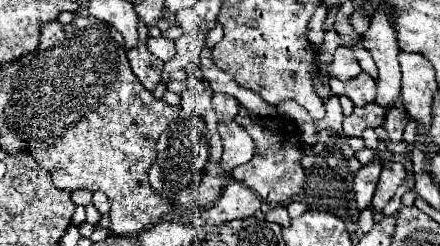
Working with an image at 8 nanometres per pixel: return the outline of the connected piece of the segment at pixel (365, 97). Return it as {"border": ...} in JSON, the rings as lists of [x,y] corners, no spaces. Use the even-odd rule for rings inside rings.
{"border":[[[361,72],[359,76],[347,80],[345,86],[347,86],[347,94],[355,106],[365,106],[375,100],[375,94],[377,94],[375,80],[367,72]]]}

